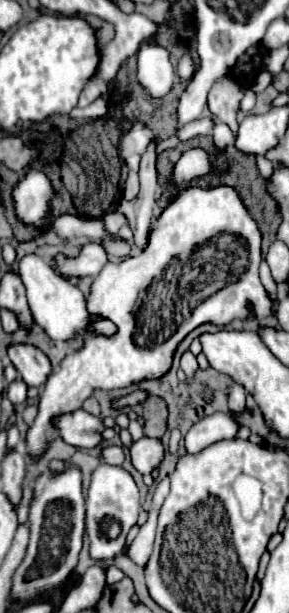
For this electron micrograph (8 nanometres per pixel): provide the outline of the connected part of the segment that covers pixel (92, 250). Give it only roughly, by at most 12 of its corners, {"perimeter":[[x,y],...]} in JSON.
{"perimeter":[[91,242],[75,260],[57,256],[61,274],[97,276],[107,262],[105,248]]}

